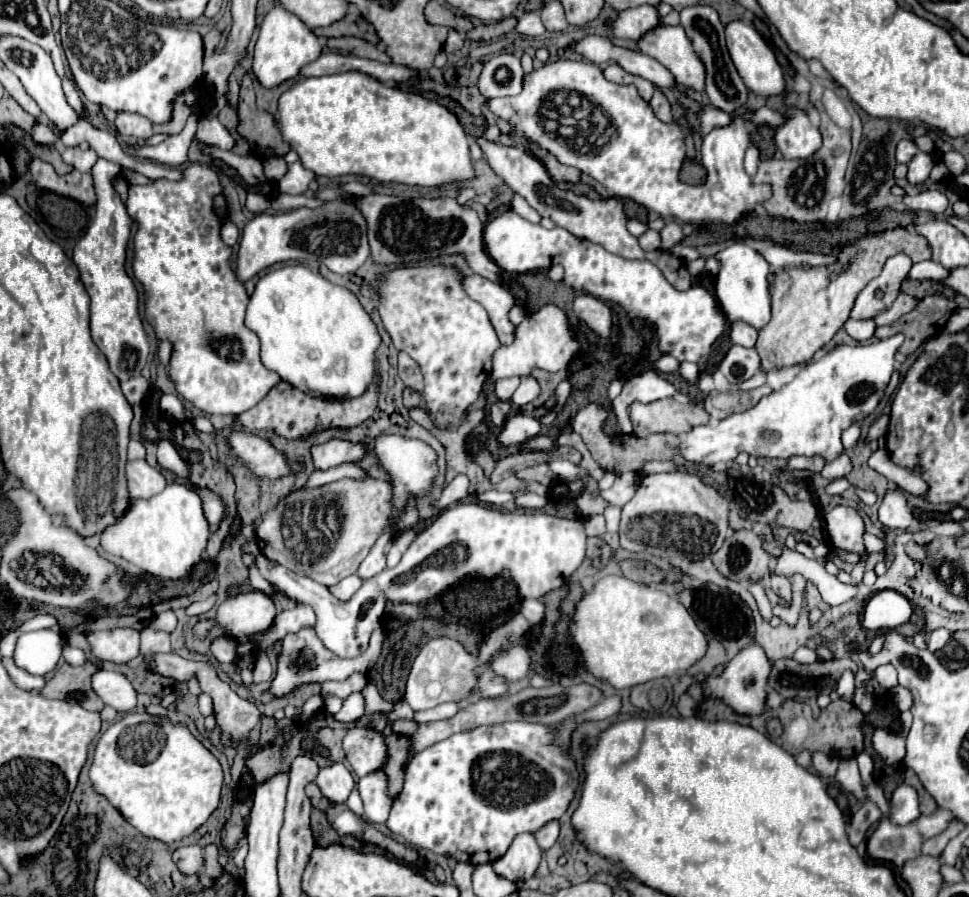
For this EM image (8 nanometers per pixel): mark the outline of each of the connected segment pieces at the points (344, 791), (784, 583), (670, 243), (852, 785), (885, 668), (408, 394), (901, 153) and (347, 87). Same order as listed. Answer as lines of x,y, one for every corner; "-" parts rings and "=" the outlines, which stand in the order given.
333,763
321,769
315,783
319,785
321,793
333,803
345,803
349,793
355,789
353,775
343,763
=
771,575
771,589
785,601
791,601
791,583
787,577
=
671,221
661,229
661,249
673,249
681,241
683,241
683,233
677,223
=
853,757
839,763
839,771
835,775
835,781
845,791
849,791
859,803
863,803
863,781
861,781
861,773
857,769
857,761
=
881,665
875,671
875,679
883,689
893,689
897,685
897,671
893,669
893,665
=
409,387
403,391
403,403
405,403
407,409
413,409
413,407
423,407
423,409
425,409
423,397
421,397
417,391
409,389
=
901,139
897,145
897,163
909,163
917,153
917,143
913,139
=
359,71
297,81
279,97
277,121
283,141
299,153
303,165
315,175
365,175
379,183
405,183
419,187
437,187
443,183
471,179
475,175
467,135
453,113
437,101
425,99
419,93
387,87
375,77

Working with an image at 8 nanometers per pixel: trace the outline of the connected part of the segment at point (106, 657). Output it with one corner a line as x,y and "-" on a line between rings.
135,629
97,631
89,633
87,641
99,661
127,663
139,655
139,631

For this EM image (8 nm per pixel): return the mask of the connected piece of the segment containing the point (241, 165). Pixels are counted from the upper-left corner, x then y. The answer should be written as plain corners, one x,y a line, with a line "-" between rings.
207,147
207,149
203,149
203,153
219,157
227,165
235,167
239,171
239,175
245,179
245,183
249,183
249,185
259,185
259,183
267,181
265,173
263,173
263,163
257,157
239,157
231,151
221,151
217,147

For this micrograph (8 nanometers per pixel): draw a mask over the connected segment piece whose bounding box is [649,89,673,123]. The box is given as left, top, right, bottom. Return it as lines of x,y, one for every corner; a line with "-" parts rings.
657,89
649,105
651,105
651,109
653,109
653,113
655,113
655,117
657,117
659,121
663,121
663,123
671,123
673,113
671,113
671,107
669,107
669,103
667,103
663,91

